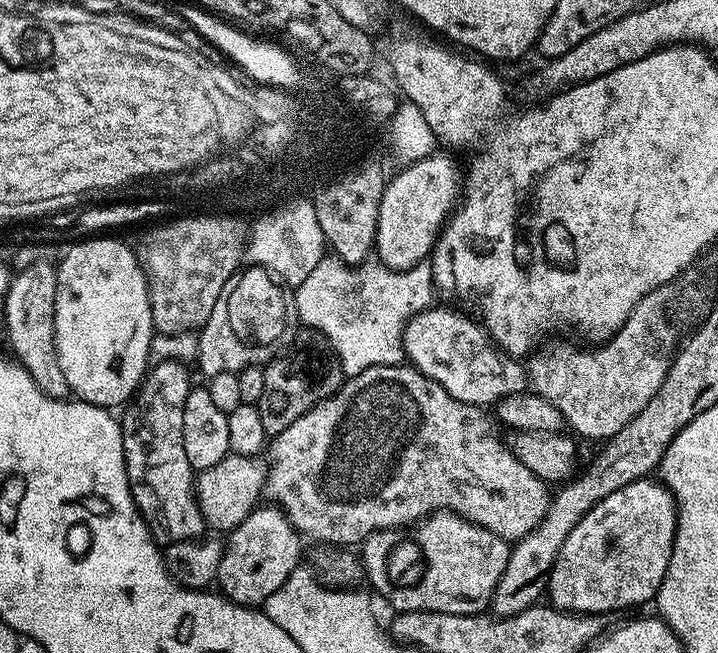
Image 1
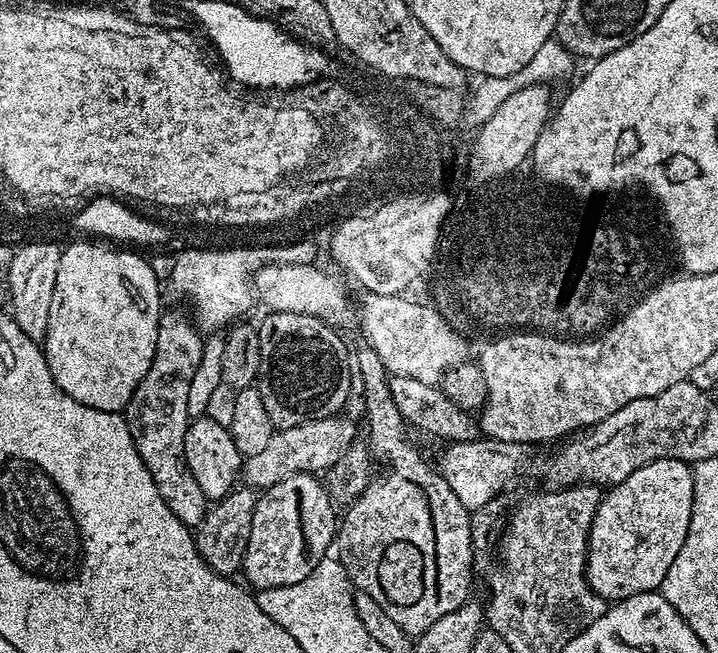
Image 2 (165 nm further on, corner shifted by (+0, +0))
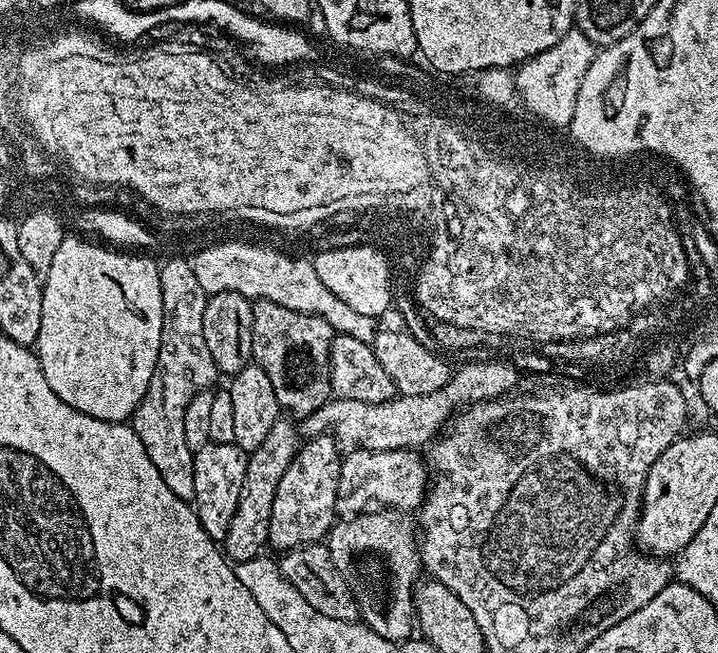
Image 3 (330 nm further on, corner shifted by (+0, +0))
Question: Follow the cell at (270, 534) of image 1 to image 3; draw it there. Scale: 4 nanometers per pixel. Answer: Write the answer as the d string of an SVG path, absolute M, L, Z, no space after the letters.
M331 435L305 439L296 457L286 466L282 482L278 482L278 494L274 494L274 511L270 514L268 544L283 554L293 548L321 543L338 519L336 495L340 477L342 449Z

